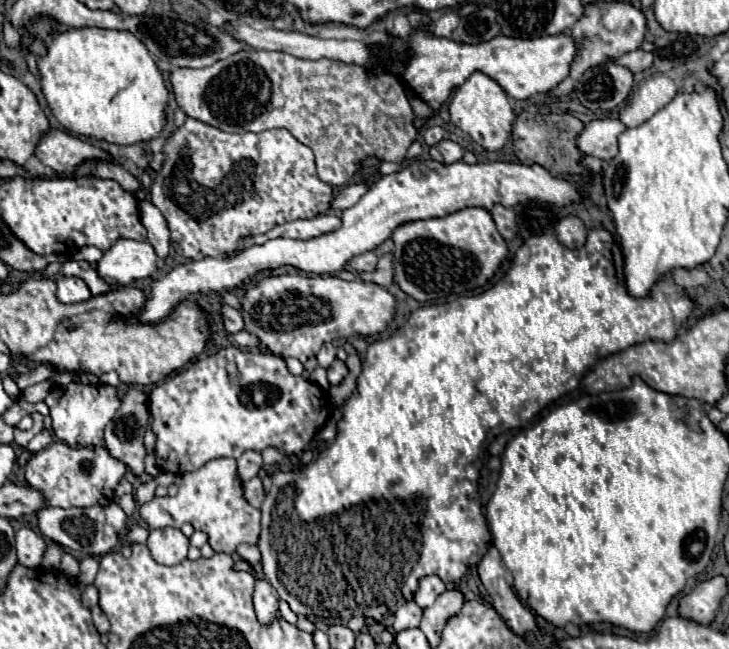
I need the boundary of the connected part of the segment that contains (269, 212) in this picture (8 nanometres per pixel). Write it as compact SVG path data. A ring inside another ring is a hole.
M187 119L185 125L167 139L163 153L167 159L151 185L151 203L161 211L169 225L171 245L187 259L233 253L239 247L239 239L263 235L287 221L313 219L325 213L333 199L333 187L323 183L317 175L313 151L299 143L287 129L225 133L197 119Z

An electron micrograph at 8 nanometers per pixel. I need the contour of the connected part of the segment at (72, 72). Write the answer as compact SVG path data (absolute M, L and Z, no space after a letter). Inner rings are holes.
M81 27L53 37L47 55L37 59L41 73L41 87L45 99L57 121L71 133L91 139L103 139L115 145L135 145L159 137L167 119L165 109L169 103L169 89L155 59L141 39L125 31L109 31L99 27Z

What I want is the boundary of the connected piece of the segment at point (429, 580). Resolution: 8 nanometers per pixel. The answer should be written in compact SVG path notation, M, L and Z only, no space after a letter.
M425 577L421 579L421 585L415 593L415 603L425 609L435 603L435 599L445 591L445 583L439 577Z

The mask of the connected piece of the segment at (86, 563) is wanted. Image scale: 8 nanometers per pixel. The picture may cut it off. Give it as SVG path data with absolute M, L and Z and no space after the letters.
M81 557L79 559L79 571L81 571L79 577L77 577L79 583L81 585L91 585L97 571L99 571L99 561L95 557Z

